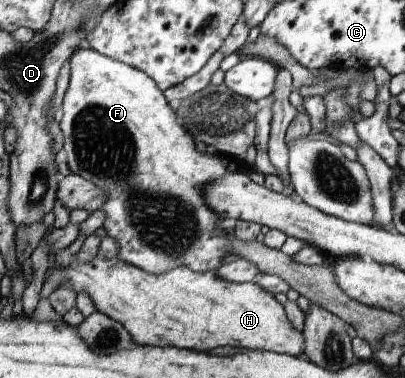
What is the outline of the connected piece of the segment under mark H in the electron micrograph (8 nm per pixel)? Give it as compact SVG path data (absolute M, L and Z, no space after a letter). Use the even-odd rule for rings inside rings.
M95 257L87 263L76 259L69 267L55 266L53 272L46 273L40 296L48 296L56 292L61 285L69 285L74 293L85 292L93 300L97 311L102 312L120 322L131 335L135 344L152 347L177 347L209 352L221 347L235 347L240 350L271 351L287 353L296 357L304 356L304 332L297 330L288 318L284 305L274 295L265 290L257 281L253 283L230 283L219 278L214 271L200 273L189 267L180 266L160 275L152 275L139 267L119 260Z

